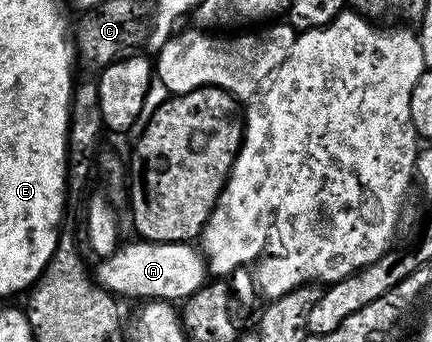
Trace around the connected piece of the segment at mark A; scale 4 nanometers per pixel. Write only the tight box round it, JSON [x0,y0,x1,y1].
[93,242,208,301]

